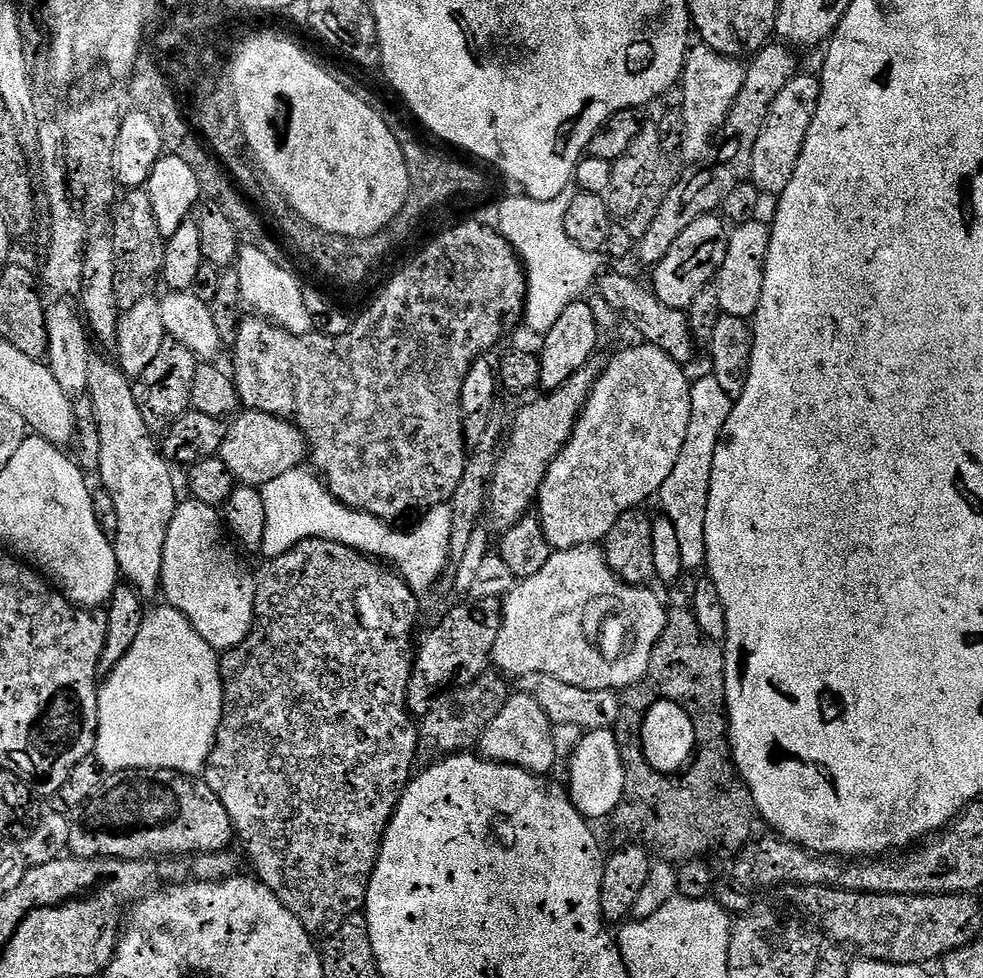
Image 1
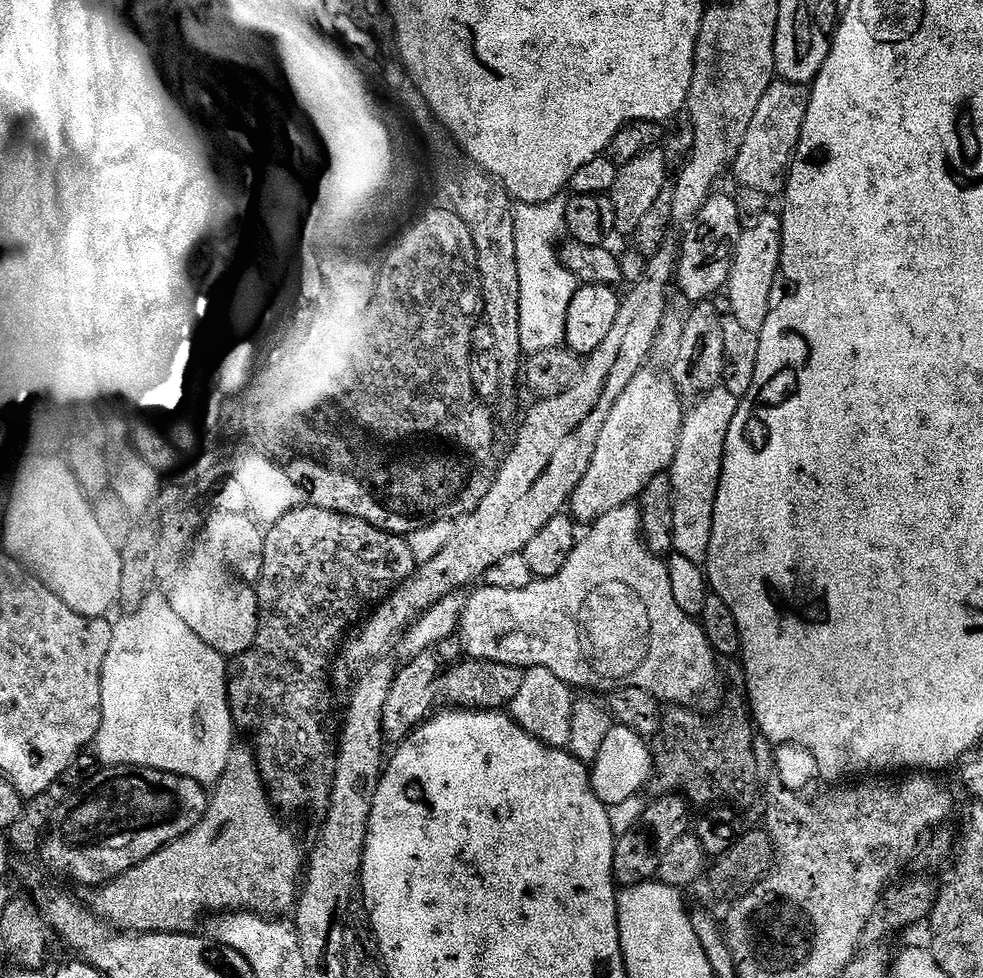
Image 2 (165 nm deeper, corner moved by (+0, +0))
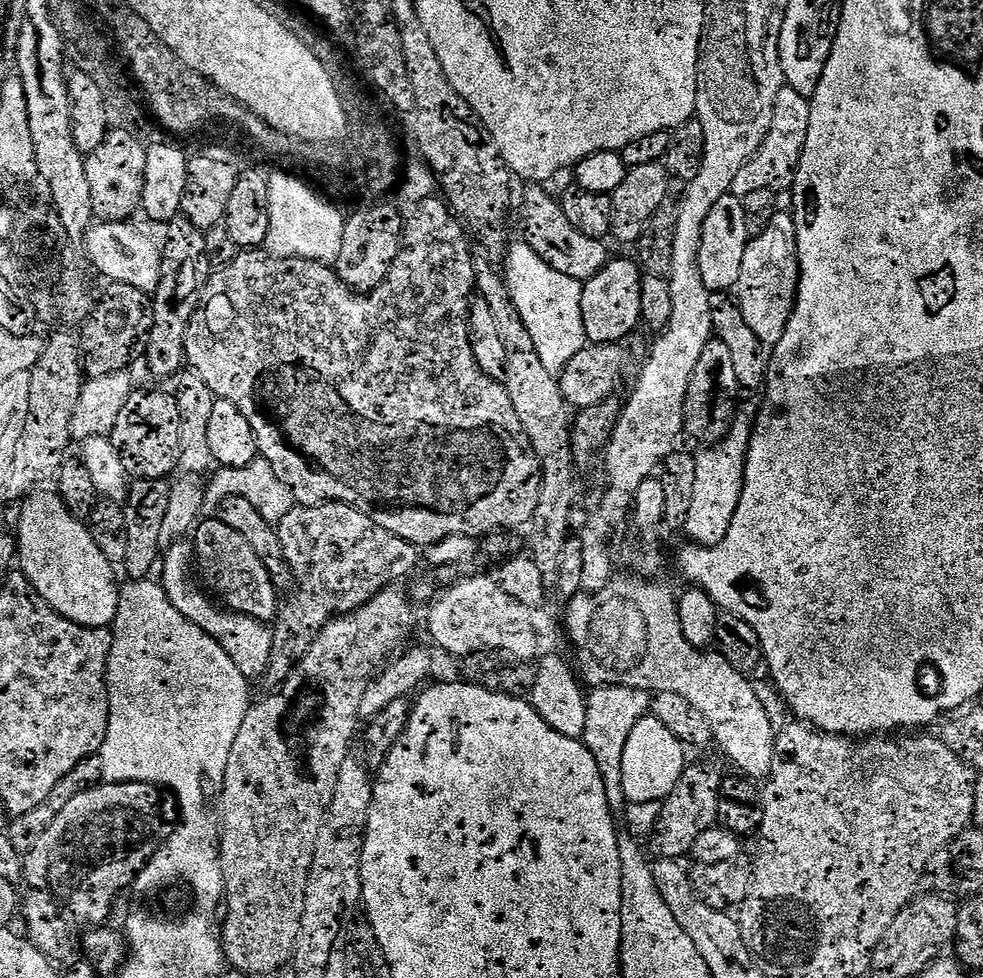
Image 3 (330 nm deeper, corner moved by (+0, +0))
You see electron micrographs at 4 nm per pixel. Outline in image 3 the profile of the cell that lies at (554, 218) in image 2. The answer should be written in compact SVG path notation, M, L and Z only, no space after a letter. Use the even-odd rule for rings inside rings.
M526 242L507 249L508 269L503 269L502 276L507 283L509 298L517 308L522 322L529 331L530 339L538 352L546 370L558 374L574 358L572 352L578 354L588 344L588 335L584 333L582 322L582 290L581 281L570 278L566 274L558 274Z

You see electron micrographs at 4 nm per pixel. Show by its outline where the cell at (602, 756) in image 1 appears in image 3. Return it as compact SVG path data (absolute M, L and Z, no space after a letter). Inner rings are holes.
M651 716L639 720L638 725L627 738L625 753L622 756L622 782L625 799L631 804L653 804L673 792L678 778L684 772L685 747L680 740L674 738L662 722Z

